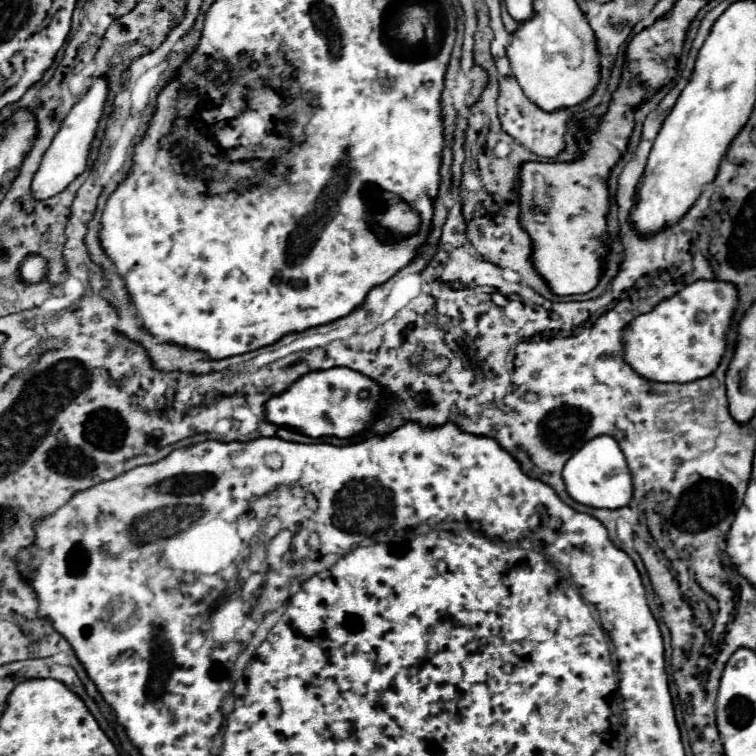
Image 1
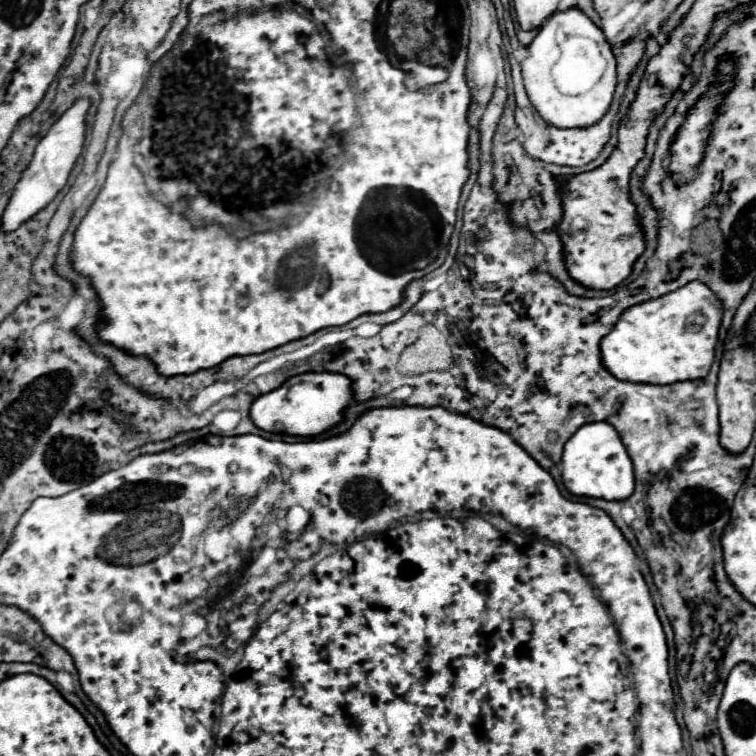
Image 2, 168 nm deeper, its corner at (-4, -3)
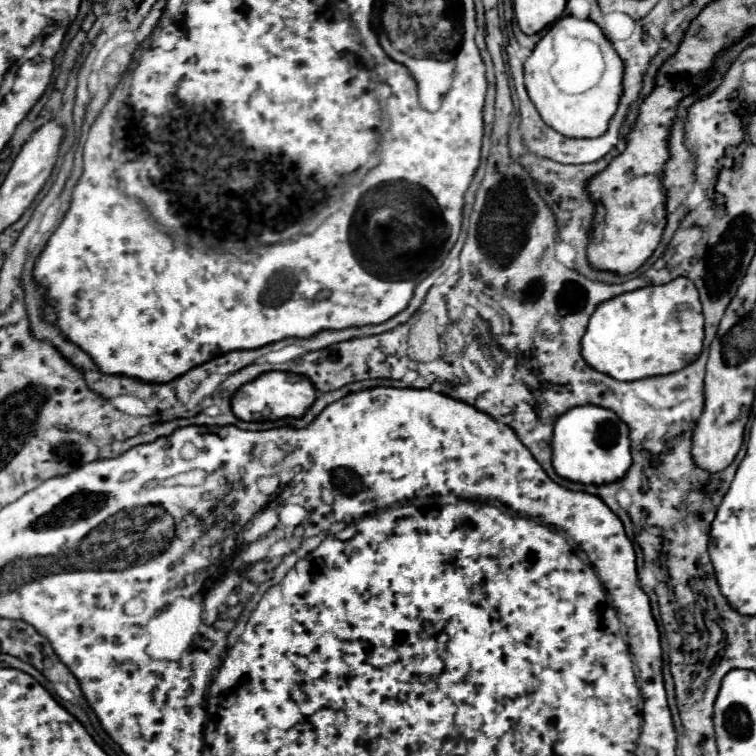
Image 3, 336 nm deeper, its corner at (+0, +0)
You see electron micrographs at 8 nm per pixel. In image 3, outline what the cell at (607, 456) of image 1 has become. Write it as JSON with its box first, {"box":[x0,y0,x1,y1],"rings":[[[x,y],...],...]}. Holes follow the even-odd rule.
{"box":[551,405,631,485],"rings":[[[595,405],[573,407],[563,413],[555,421],[551,449],[557,475],[583,485],[605,485],[621,481],[631,467],[627,425],[623,425],[623,421],[619,421],[613,411]]]}

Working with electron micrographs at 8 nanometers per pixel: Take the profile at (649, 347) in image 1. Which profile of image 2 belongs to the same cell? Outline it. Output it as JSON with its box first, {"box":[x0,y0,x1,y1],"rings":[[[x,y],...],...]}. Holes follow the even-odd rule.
{"box":[601,282,721,384],"rings":[[[691,282],[667,296],[659,296],[655,300],[647,300],[643,304],[635,304],[627,308],[617,324],[611,328],[607,336],[601,338],[601,364],[611,372],[617,380],[623,382],[641,382],[641,384],[673,384],[679,380],[699,380],[705,378],[713,358],[717,344],[717,330],[721,324],[721,302],[717,296],[703,284]]]}

